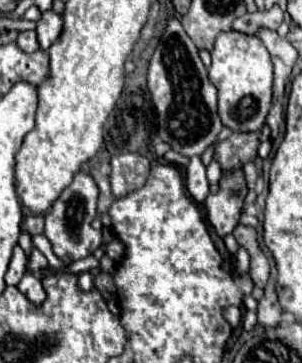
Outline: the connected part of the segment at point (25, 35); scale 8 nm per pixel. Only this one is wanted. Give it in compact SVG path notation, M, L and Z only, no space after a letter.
M20 31L16 45L26 51L26 53L34 53L38 49L38 39L36 39L36 31Z

